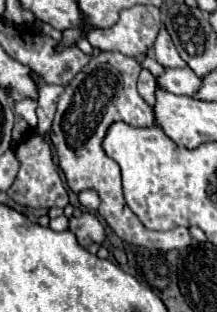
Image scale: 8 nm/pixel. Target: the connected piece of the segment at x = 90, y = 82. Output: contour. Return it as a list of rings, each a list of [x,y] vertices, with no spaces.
[[[102,51],[94,55],[90,63],[80,69],[80,73],[66,85],[64,93],[58,99],[58,109],[50,129],[50,143],[56,149],[60,159],[60,169],[66,177],[68,187],[78,195],[80,191],[94,189],[100,197],[98,215],[108,223],[108,227],[126,243],[146,249],[172,251],[184,249],[190,245],[190,233],[186,227],[174,227],[166,233],[152,231],[142,225],[142,221],[132,213],[122,197],[120,167],[110,159],[102,149],[102,139],[108,133],[108,127],[116,121],[124,121],[132,127],[154,127],[154,111],[136,91],[136,81],[140,75],[140,63],[132,57]]]

